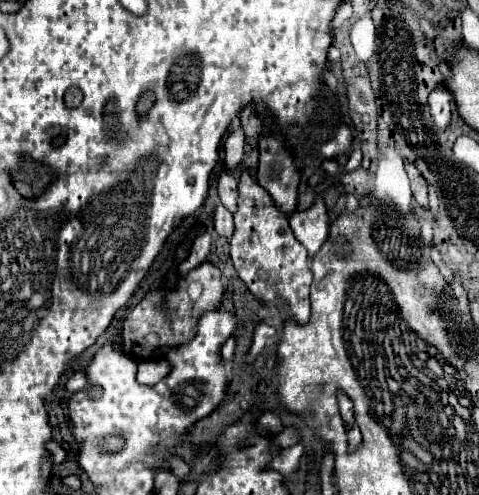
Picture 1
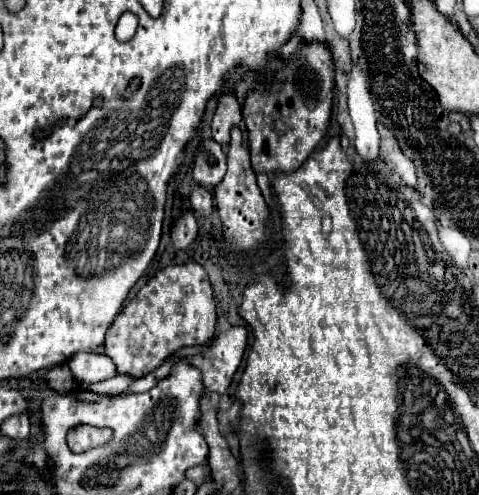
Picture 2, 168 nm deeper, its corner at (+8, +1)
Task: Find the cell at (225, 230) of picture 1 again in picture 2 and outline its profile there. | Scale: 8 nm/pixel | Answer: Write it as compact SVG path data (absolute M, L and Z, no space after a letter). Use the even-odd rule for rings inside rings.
M195 186L191 190L191 196L189 196L189 202L191 202L191 208L201 214L201 216L209 216L213 212L213 196L209 190L205 190L203 186Z

